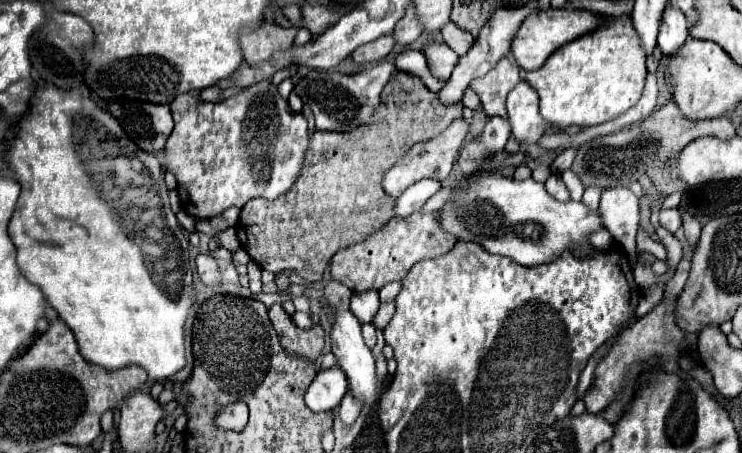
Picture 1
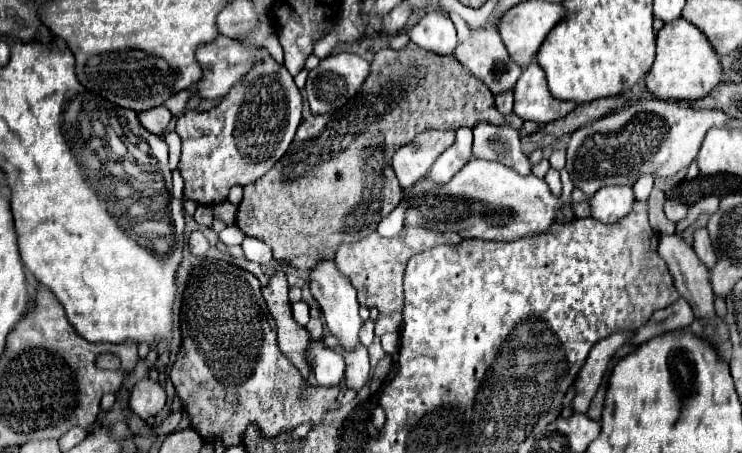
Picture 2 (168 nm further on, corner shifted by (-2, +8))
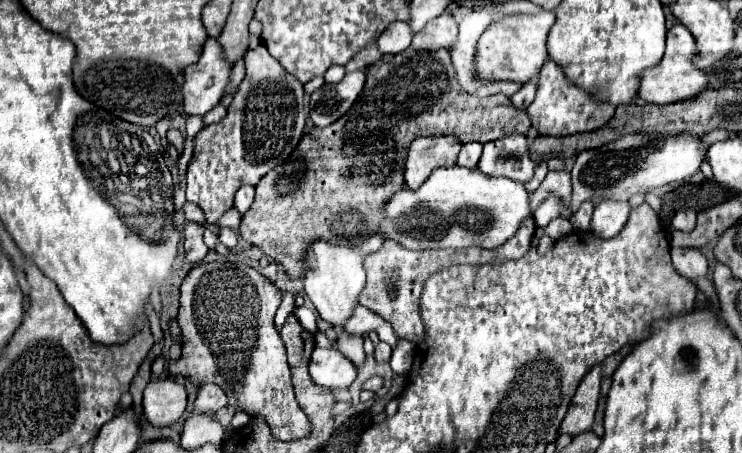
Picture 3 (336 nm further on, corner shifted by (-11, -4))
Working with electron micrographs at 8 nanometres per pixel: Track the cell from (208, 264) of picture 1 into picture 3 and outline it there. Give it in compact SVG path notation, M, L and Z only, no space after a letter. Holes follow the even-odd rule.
M188 222L186 230L183 230L186 258L192 263L202 262L204 256L210 252L202 240L202 232L204 232L204 228L196 222Z

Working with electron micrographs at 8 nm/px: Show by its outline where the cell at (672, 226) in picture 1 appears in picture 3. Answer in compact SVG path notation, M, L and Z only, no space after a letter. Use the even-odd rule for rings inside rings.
M694 210L678 212L678 214L672 218L672 228L676 228L676 230L690 232L694 226L696 226L696 212L694 212Z

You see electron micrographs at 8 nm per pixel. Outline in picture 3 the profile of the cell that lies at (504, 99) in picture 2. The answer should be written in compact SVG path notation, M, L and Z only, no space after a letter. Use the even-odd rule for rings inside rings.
M530 80L526 82L510 100L512 100L512 106L516 110L526 110L530 106L530 102L534 100L534 94L536 94L536 80Z

